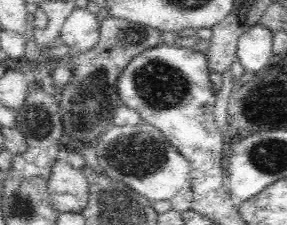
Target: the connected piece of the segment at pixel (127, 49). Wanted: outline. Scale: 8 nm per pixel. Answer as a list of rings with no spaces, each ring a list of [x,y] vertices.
[[[107,17],[101,22],[98,44],[92,50],[82,54],[73,54],[64,61],[71,67],[73,77],[70,82],[59,89],[59,93],[55,96],[59,102],[59,112],[62,114],[64,131],[66,131],[66,136],[62,138],[61,142],[64,146],[60,148],[63,153],[78,150],[83,145],[95,146],[99,142],[102,132],[108,124],[112,123],[116,113],[118,74],[137,54],[146,49],[154,48],[156,45],[165,44],[162,40],[164,32],[149,27],[144,27],[146,38],[142,42],[124,44],[124,42],[120,42],[120,34],[126,32],[128,28],[130,28],[130,23],[126,20]]]

